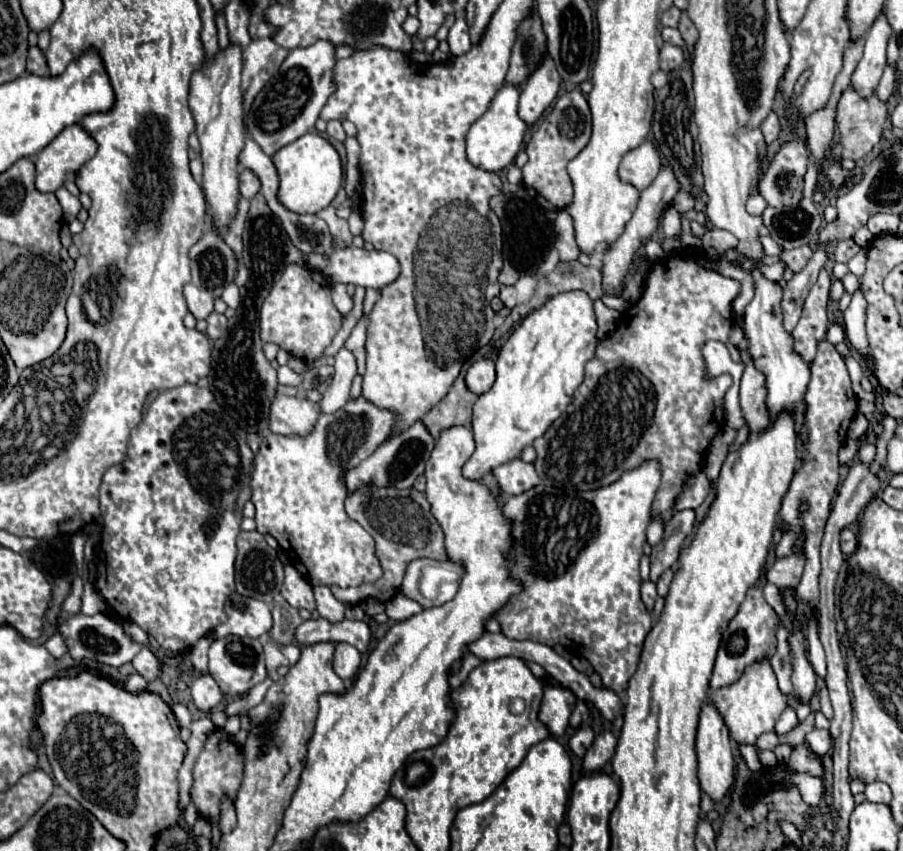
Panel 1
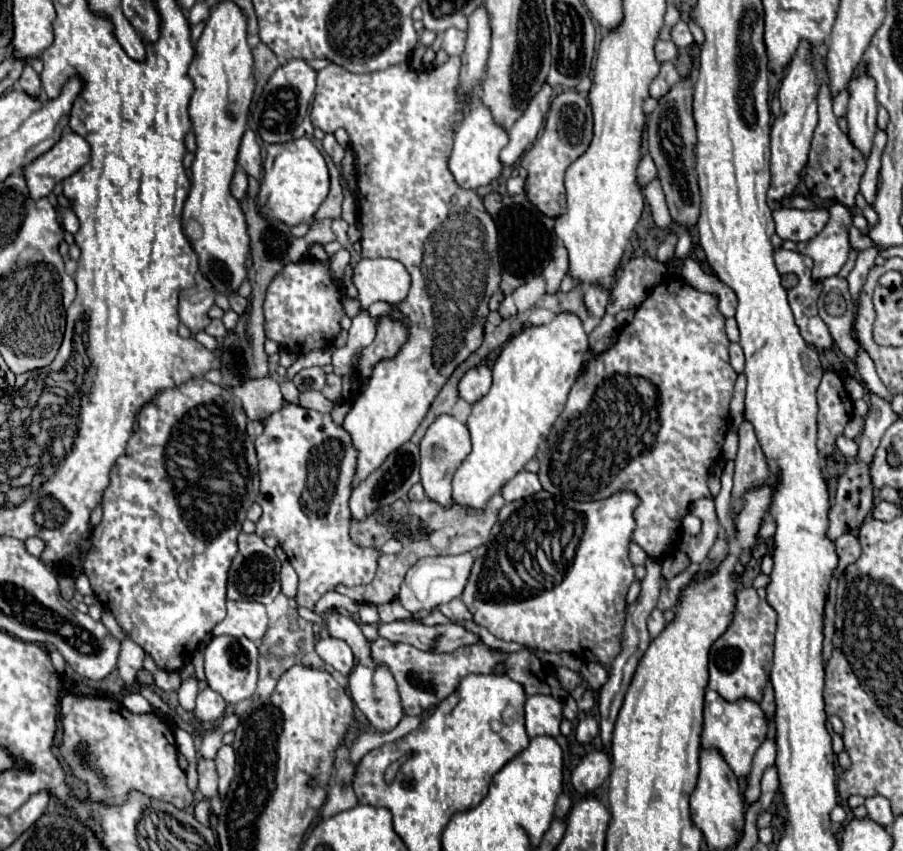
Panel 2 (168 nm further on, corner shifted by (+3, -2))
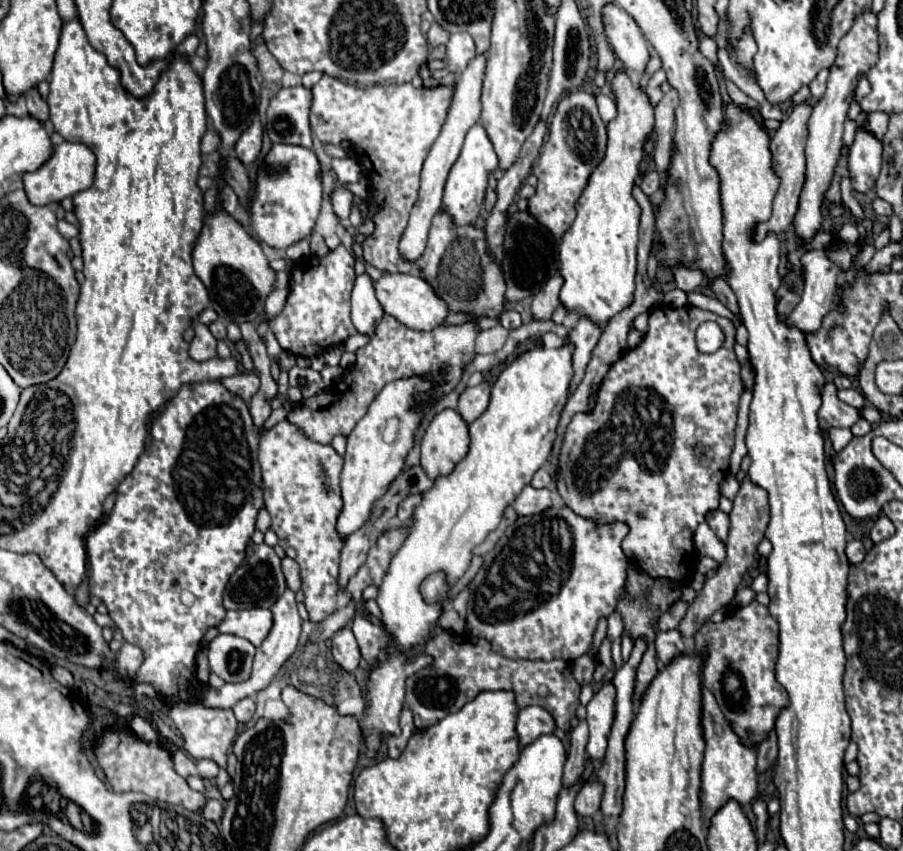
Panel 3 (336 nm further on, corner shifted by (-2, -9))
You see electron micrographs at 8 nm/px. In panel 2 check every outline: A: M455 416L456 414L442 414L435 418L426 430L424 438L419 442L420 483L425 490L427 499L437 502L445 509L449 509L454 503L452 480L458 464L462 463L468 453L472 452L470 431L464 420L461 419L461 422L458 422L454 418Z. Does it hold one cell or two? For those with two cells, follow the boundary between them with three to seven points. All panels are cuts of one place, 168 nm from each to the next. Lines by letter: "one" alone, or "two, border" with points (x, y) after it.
A: one

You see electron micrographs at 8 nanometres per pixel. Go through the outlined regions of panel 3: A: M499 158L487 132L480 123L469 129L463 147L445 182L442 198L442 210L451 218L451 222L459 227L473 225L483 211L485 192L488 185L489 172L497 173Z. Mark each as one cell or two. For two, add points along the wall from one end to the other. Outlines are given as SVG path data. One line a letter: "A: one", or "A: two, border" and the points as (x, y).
A: one

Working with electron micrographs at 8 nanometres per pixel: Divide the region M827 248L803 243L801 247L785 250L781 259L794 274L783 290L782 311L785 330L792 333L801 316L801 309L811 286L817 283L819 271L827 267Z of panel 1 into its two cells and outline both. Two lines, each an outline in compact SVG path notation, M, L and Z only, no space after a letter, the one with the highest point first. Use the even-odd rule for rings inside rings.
M803 243L801 247L783 251L780 257L791 268L792 273L797 274L810 262L813 251L813 244Z
M815 247L810 262L801 272L794 274L783 290L782 311L783 325L785 330L792 333L801 316L801 309L811 286L817 283L819 271L827 267L827 248Z

